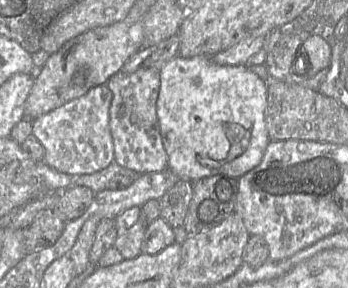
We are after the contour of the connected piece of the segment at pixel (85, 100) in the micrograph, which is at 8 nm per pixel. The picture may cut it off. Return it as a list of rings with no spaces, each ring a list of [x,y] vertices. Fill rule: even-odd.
[[[106,84],[91,88],[81,97],[32,120],[32,134],[44,148],[44,163],[68,175],[101,171],[114,162],[109,111],[112,92]]]

